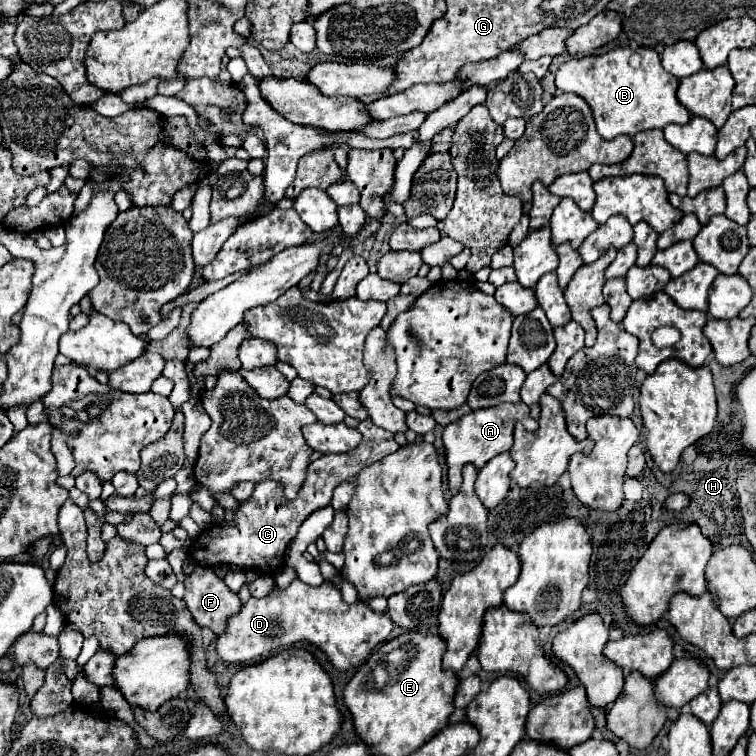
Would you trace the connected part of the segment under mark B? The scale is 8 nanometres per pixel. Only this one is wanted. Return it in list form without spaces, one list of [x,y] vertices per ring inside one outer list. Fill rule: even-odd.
[[[614,48],[600,56],[584,56],[564,62],[556,72],[556,88],[562,92],[574,92],[582,96],[592,108],[598,134],[604,140],[612,140],[620,134],[634,136],[642,130],[664,128],[666,124],[686,124],[690,112],[678,102],[676,88],[678,78],[668,74],[660,64],[660,54],[652,48],[640,48],[642,64],[632,68],[628,58],[634,50]]]

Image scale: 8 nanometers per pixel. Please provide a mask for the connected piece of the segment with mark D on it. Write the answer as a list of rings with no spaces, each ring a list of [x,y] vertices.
[[[292,582],[286,590],[274,588],[268,596],[242,602],[242,610],[226,622],[226,630],[216,640],[218,656],[228,664],[256,664],[276,650],[308,642],[320,648],[336,670],[350,670],[368,660],[376,646],[384,644],[394,624],[388,614],[378,614],[366,602],[346,604],[340,590],[330,582],[314,588],[304,582]]]

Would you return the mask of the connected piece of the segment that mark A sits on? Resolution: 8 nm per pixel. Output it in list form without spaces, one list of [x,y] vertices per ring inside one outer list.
[[[498,404],[492,408],[480,408],[472,410],[470,414],[462,416],[458,422],[444,428],[442,440],[446,448],[446,464],[448,464],[448,490],[454,494],[460,492],[462,482],[462,466],[474,464],[476,468],[482,468],[486,462],[490,462],[494,456],[508,452],[514,444],[514,424],[522,422],[526,430],[538,430],[538,422],[530,418],[530,410],[526,404]]]

